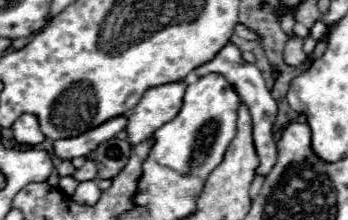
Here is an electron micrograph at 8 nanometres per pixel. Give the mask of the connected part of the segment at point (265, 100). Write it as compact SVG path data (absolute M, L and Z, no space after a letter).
M227 42L221 52L205 66L197 68L197 76L205 76L205 74L211 74L211 72L219 72L223 74L239 92L241 96L241 102L249 108L251 116L253 116L253 140L255 140L255 148L257 148L257 154L259 154L259 160L261 160L261 166L259 166L259 174L267 174L273 164L277 162L277 142L273 138L273 122L277 118L277 102L273 100L263 76L261 76L261 70L251 64L251 62L245 62L243 56L241 56L241 50L233 44L233 42Z

